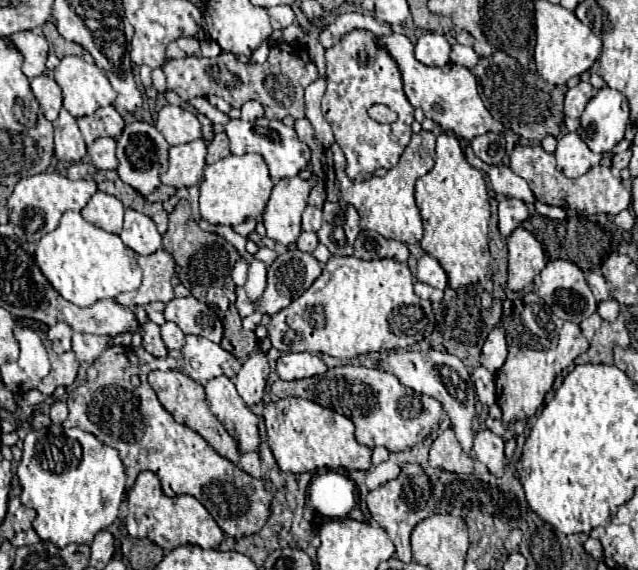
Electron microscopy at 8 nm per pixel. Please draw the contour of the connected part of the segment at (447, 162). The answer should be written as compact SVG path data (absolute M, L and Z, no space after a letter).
M441 133L437 137L437 159L433 169L425 175L419 177L415 183L415 201L421 211L423 219L423 229L425 235L421 239L423 251L427 251L431 257L435 257L443 269L449 275L449 287L459 287L459 285L469 285L477 283L487 275L489 269L489 247L487 241L490 241L489 218L491 216L490 204L488 199L488 188L483 175L479 169L469 165L465 151L461 147L461 141L453 133Z

